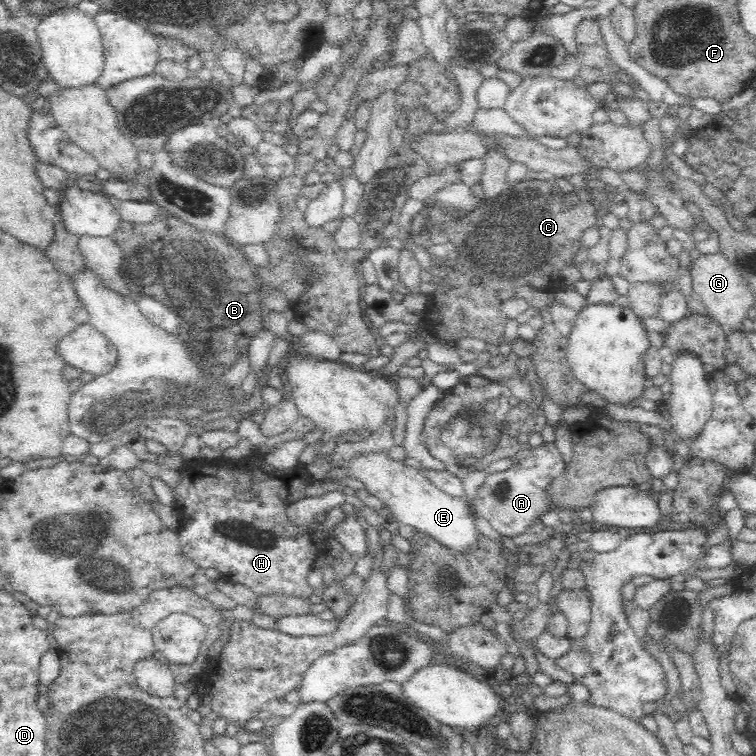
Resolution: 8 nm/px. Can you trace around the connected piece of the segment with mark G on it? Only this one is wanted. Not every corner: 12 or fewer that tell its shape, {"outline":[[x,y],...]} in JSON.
{"outline":[[721,253],[690,263],[693,293],[728,331],[754,305],[749,283]]}

